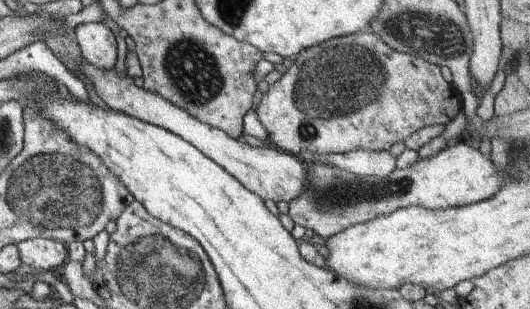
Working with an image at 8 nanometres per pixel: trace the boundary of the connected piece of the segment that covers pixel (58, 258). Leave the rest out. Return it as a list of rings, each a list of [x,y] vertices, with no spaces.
[[[36,237],[17,244],[22,266],[28,265],[38,270],[54,271],[66,260],[66,244],[56,239]]]

